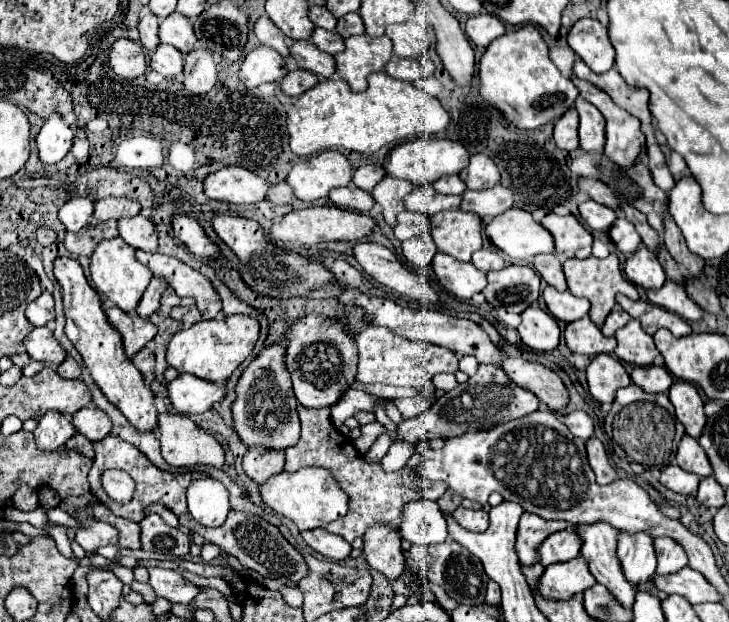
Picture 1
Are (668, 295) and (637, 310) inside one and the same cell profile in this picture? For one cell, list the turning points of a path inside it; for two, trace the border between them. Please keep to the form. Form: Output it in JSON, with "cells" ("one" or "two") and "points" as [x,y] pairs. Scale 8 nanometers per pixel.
{"cells":"two","points":[[649,301],[657,306],[661,306],[661,308],[666,308],[669,312],[678,314],[689,322]]}

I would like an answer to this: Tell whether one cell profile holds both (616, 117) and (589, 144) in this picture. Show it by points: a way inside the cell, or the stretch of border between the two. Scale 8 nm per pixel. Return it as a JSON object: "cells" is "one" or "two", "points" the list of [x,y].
{"cells":"two","points":[[580,95],[587,102],[596,106],[605,117],[607,125],[604,153]]}

